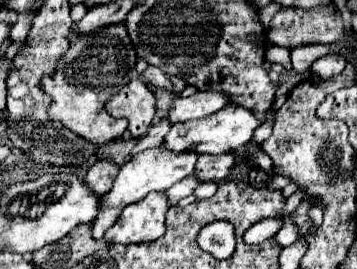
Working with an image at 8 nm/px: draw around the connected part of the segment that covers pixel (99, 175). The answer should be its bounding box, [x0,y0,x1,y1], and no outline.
[83,160,119,196]

